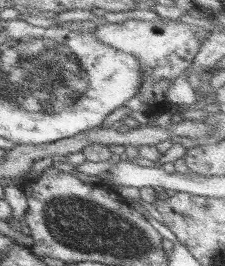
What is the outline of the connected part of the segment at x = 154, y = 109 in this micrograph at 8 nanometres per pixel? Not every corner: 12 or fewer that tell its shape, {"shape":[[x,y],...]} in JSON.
{"shape":[[128,19],[93,31],[133,54],[141,84],[126,108],[160,115],[198,52],[195,20]]}

